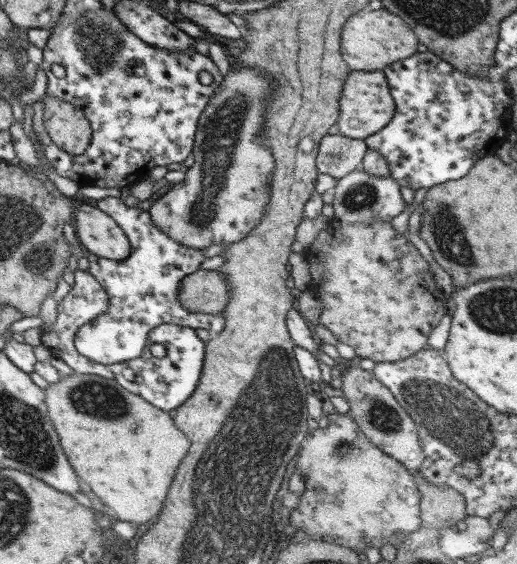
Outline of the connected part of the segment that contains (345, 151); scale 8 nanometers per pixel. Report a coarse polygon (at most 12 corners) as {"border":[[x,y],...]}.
{"border":[[333,130],[315,168],[338,180],[359,168],[364,140]]}

